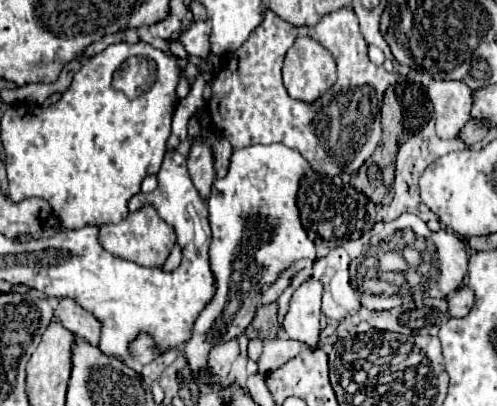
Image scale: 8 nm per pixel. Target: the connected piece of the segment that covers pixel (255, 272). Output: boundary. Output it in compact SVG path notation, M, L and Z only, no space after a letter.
M283 143L247 145L243 149L233 151L229 173L225 175L225 179L213 181L207 207L213 231L213 241L209 247L209 263L215 277L215 295L197 317L193 325L193 335L185 343L185 357L193 371L199 371L205 365L209 349L213 345L225 343L245 333L245 327L249 327L249 323L253 321L261 291L265 291L279 277L283 269L289 269L295 261L301 259L311 259L311 261L317 259L315 245L307 239L307 233L303 231L303 225L299 221L299 211L295 205L299 179L307 169L309 163L301 157L301 153L291 147L285 147Z

